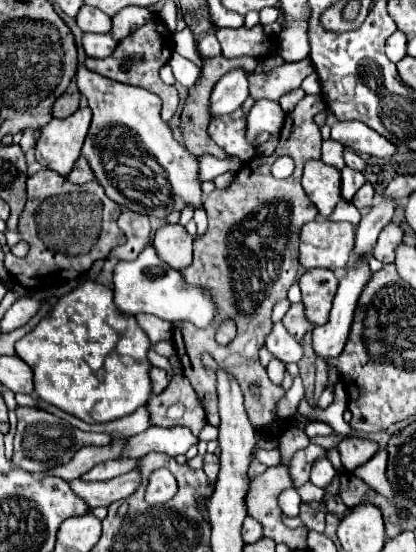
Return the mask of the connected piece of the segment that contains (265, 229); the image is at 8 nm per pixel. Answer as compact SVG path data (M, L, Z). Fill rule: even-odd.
M304 95L298 105L286 115L280 145L276 147L274 155L270 157L254 157L252 161L244 163L242 169L236 173L234 183L228 189L216 189L204 199L204 209L208 213L208 231L202 239L194 241L194 261L188 269L182 271L184 281L190 285L200 285L208 289L212 301L216 305L214 321L198 329L188 321L176 321L172 343L182 363L182 373L192 383L194 391L200 397L200 403L206 409L206 419L210 425L218 427L218 397L216 397L216 373L202 365L202 353L210 353L214 361L232 373L244 396L244 406L250 422L261 431L263 427L275 421L274 407L280 397L284 397L284 389L274 385L266 369L258 361L258 351L264 345L264 337L268 329L272 329L272 307L280 297L286 297L290 285L298 277L298 237L302 225L316 219L318 209L312 205L308 195L300 185L304 163L310 159L320 159L320 127L316 125L314 117L324 111L322 95ZM288 155L294 159L296 169L286 179L276 179L270 173L272 163ZM224 317L232 317L238 325L238 335L226 347L214 341L216 323L224 321ZM258 385L258 393L250 387Z

